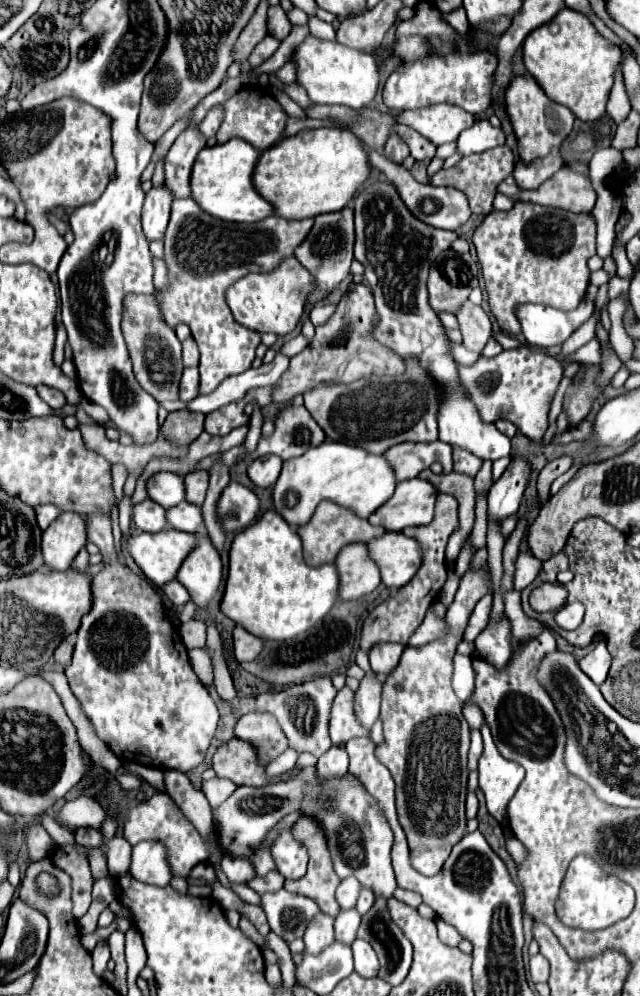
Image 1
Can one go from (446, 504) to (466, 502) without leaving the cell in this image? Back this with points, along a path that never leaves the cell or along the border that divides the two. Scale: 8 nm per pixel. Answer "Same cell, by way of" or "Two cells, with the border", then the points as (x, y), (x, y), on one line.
Two cells, with the border (438, 493), (451, 494), (451, 496), (454, 496), (458, 502), (458, 515), (460, 526), (459, 529), (449, 538), (446, 547), (447, 562)

